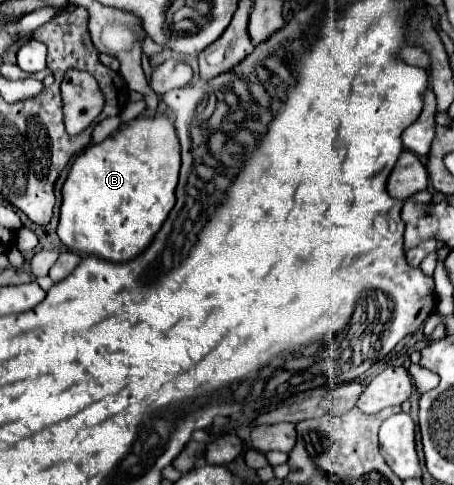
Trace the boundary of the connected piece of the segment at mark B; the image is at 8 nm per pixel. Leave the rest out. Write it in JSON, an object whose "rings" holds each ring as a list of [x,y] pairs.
{"rings":[[[141,116],[127,124],[121,124],[117,132],[119,134],[109,136],[101,144],[89,146],[71,164],[61,190],[63,202],[57,234],[61,242],[77,254],[93,254],[111,262],[127,262],[149,246],[149,242],[169,216],[171,208],[175,206],[181,148],[175,124],[169,116]]]}

